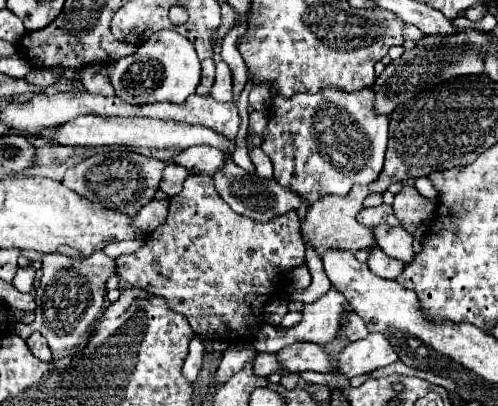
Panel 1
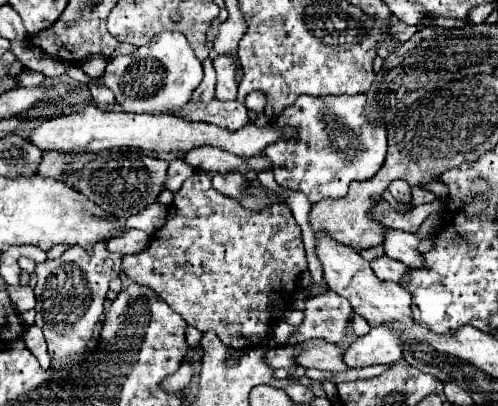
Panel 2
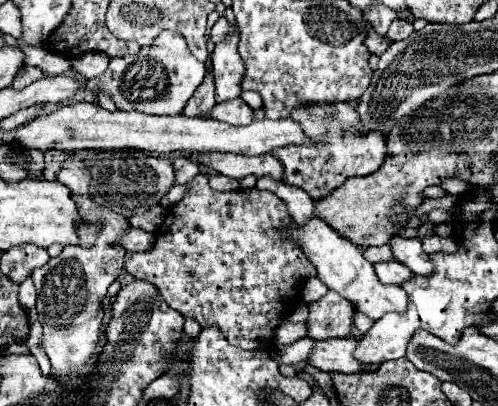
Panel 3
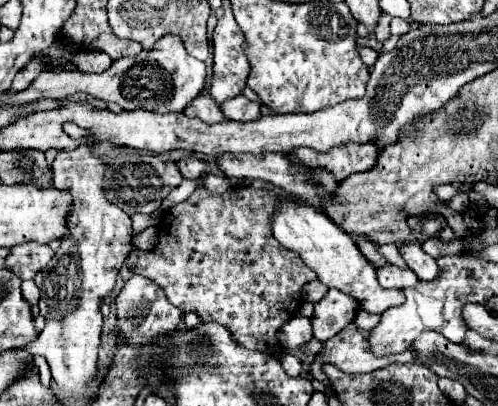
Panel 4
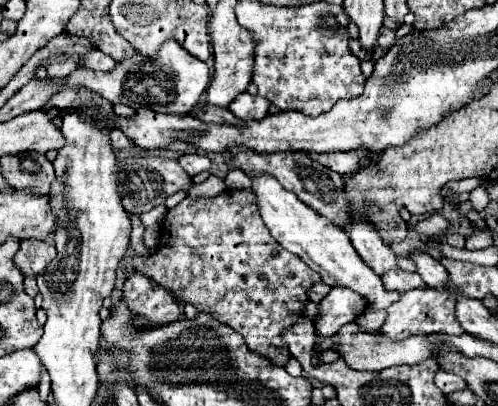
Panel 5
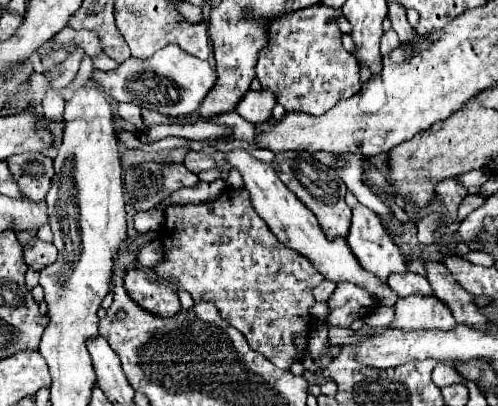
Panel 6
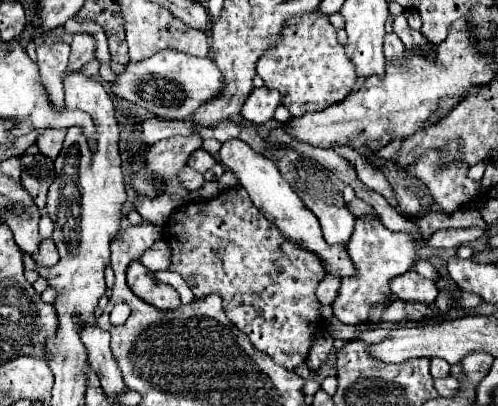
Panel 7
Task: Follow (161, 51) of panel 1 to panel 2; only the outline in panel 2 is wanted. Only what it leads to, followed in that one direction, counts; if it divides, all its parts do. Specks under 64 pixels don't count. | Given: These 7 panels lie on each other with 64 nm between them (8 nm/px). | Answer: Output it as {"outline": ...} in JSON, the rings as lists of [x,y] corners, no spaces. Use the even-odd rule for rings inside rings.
{"outline":[[[160,32],[150,44],[140,46],[138,52],[108,60],[102,82],[114,92],[116,102],[126,112],[162,114],[188,104],[192,92],[202,82],[202,62],[194,56],[182,32]]]}

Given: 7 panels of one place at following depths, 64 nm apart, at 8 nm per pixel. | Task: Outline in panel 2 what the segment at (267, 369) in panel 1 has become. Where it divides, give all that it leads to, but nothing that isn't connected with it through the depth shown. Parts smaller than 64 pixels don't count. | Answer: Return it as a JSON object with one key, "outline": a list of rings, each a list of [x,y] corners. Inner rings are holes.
{"outline":[[[296,346],[270,348],[270,350],[266,350],[266,360],[268,360],[268,364],[274,364],[274,368],[286,368],[290,374],[294,374],[298,368],[298,364],[294,360],[296,350],[298,350]]]}

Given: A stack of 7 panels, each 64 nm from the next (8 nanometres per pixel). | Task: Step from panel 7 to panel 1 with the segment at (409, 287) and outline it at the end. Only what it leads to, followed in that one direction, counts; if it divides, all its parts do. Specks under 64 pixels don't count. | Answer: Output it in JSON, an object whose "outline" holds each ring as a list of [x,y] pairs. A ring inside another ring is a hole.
{"outline":[[[372,248],[370,252],[370,258],[368,258],[368,266],[370,270],[380,276],[380,278],[396,278],[402,274],[404,270],[404,264],[400,260],[394,260],[394,258],[388,258],[380,248]]]}

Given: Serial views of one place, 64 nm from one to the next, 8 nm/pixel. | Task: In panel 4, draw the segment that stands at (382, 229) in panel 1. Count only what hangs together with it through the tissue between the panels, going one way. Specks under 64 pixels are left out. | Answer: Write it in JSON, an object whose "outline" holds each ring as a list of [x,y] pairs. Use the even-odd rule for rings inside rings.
{"outline":[[[404,244],[400,248],[400,254],[404,256],[406,264],[410,270],[416,272],[416,276],[420,276],[420,280],[424,282],[432,282],[438,278],[440,274],[440,268],[436,264],[436,260],[432,256],[428,256],[420,244]]]}

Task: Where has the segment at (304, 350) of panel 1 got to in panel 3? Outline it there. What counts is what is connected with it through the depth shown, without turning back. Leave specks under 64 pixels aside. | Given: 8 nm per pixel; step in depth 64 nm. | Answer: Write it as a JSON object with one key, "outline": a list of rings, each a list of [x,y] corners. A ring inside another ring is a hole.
{"outline":[[[344,336],[344,338],[332,338],[332,340],[322,340],[314,344],[314,350],[308,356],[308,364],[324,370],[324,372],[344,372],[344,374],[354,374],[364,370],[368,364],[360,362],[354,358],[358,338],[354,336]]]}

